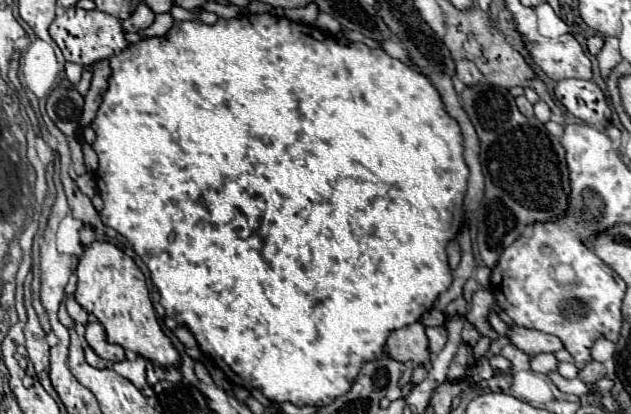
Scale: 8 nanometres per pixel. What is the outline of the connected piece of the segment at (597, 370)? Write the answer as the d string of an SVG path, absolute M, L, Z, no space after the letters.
M589 362L585 368L581 368L579 370L579 374L577 374L577 378L579 380L583 380L585 384L595 384L597 380L601 380L605 376L605 368L603 368L603 364L599 364L599 362Z

